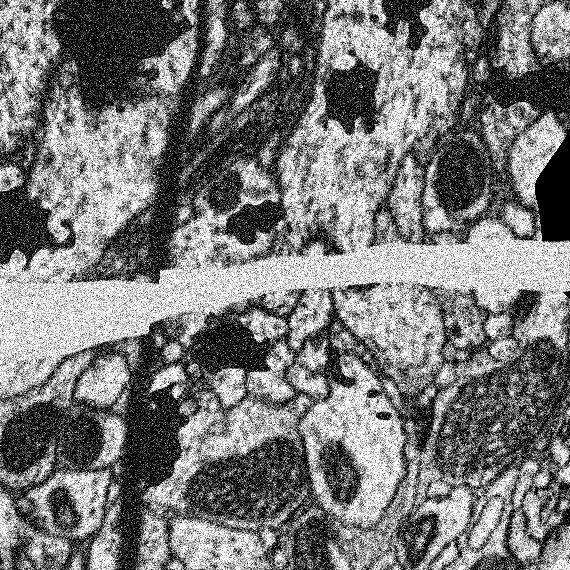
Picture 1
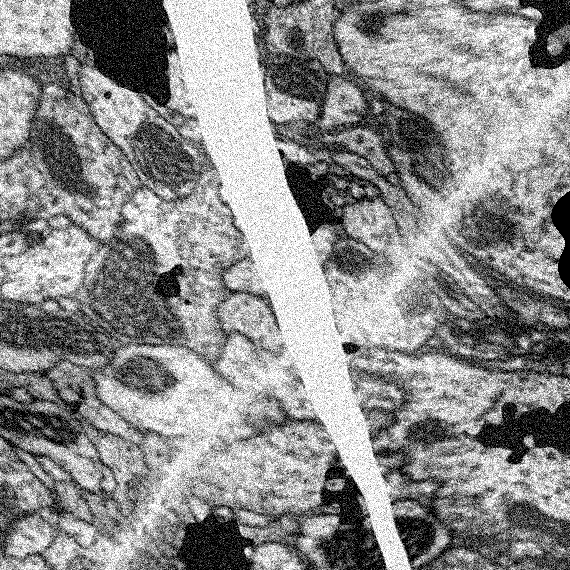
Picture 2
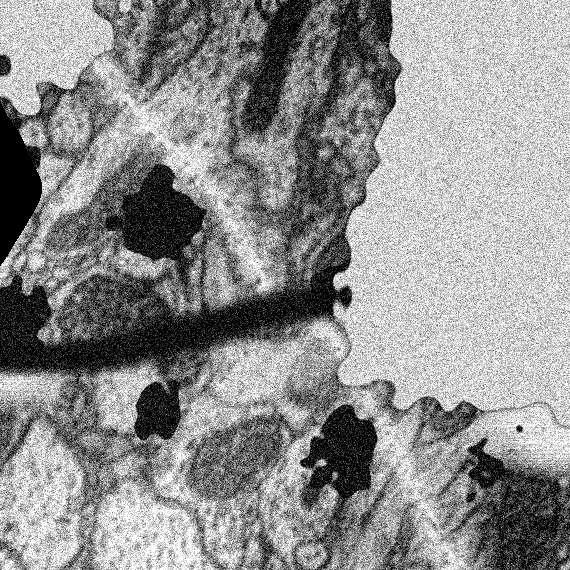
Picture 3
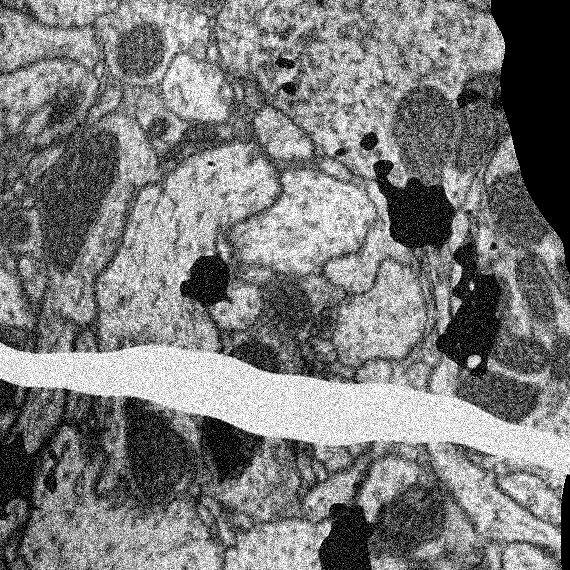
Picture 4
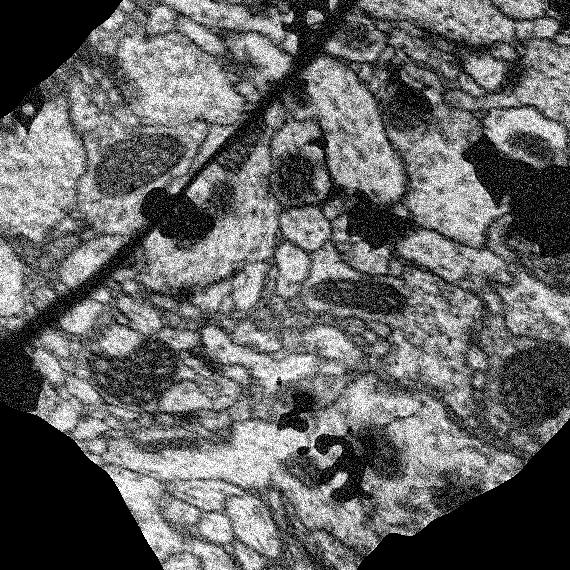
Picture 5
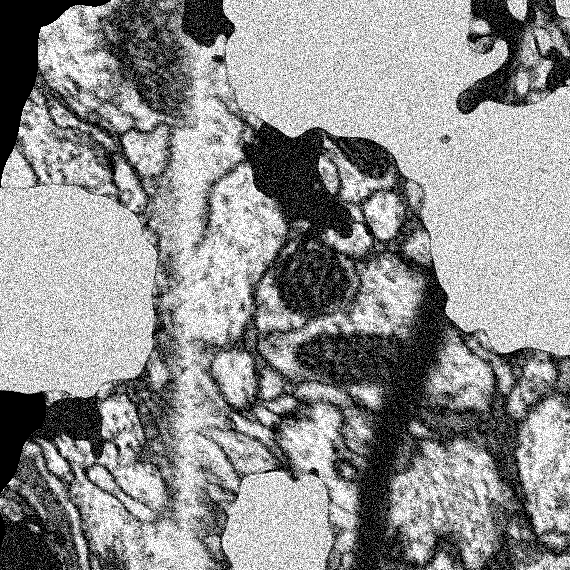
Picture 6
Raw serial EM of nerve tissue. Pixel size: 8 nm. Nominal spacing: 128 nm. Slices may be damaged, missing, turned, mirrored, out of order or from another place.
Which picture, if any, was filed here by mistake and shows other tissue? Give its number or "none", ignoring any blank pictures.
4

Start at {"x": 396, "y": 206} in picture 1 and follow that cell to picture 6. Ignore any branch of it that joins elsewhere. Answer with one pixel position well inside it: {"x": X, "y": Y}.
{"x": 145, "y": 148}

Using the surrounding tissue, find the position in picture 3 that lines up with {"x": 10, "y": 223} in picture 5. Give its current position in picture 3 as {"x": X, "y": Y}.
{"x": 100, "y": 496}

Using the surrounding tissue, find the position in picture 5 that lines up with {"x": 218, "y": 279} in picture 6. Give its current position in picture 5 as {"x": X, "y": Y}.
{"x": 347, "y": 111}

